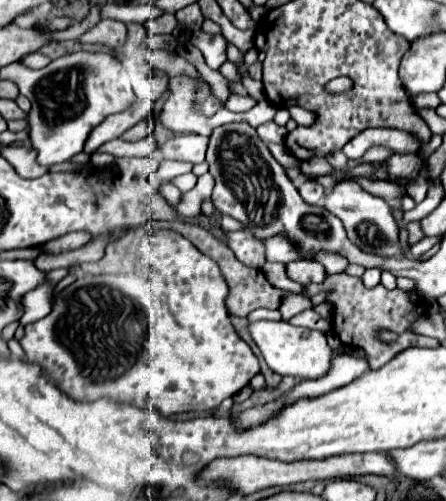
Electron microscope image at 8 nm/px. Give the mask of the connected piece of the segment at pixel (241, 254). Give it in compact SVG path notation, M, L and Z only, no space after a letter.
M248 230L228 232L228 240L230 240L230 250L242 264L252 268L262 268L266 264L264 244L260 244L260 240L252 240L252 236L248 236Z

